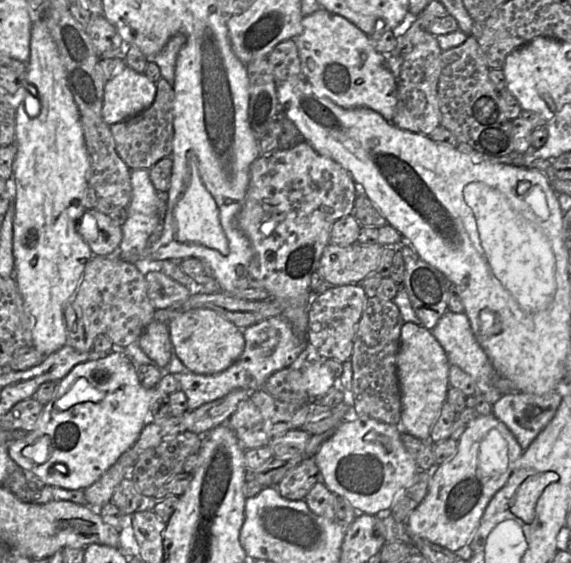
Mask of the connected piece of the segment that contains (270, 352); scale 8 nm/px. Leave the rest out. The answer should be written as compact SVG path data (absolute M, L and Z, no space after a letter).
M283 316L263 319L243 328L242 334L245 340L244 350L226 370L211 375L195 374L188 370L181 374L173 374L178 379L179 390L187 397L189 411L220 399L237 389L248 391L262 389L270 375L295 363L305 350L306 339L296 335L291 324Z

